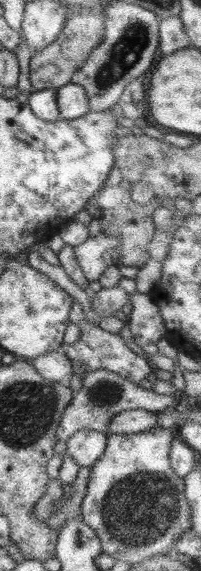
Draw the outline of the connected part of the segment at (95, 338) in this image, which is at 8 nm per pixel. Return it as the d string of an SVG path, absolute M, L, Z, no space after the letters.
M75 299L72 301L70 321L79 326L81 335L75 343L67 344L68 352L66 356L74 365L79 362L83 363L85 371L83 371L81 379L87 372L106 369L107 371L117 373L117 375L128 379L134 384L139 384L139 381L143 381L151 373L151 367L147 362L147 358L144 359L142 356L135 354L119 334L105 331L97 323L94 324L86 320L81 305Z

